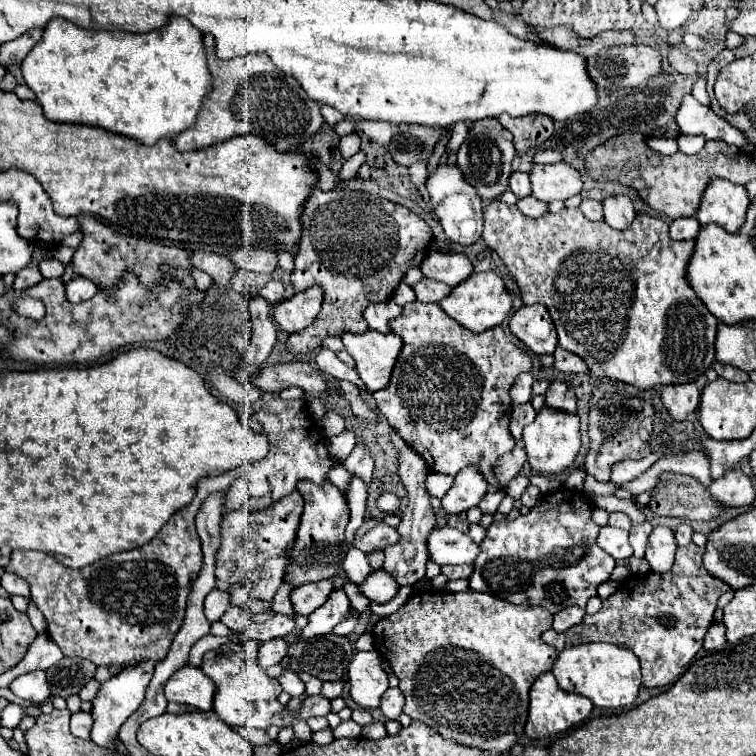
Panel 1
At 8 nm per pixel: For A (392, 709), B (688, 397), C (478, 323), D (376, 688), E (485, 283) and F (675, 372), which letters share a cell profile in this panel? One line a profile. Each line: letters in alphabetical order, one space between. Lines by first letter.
A
B
C E
D
F

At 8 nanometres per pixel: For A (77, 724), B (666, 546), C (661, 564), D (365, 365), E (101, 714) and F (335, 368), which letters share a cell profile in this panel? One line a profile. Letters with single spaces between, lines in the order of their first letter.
A
B C
D
E
F

